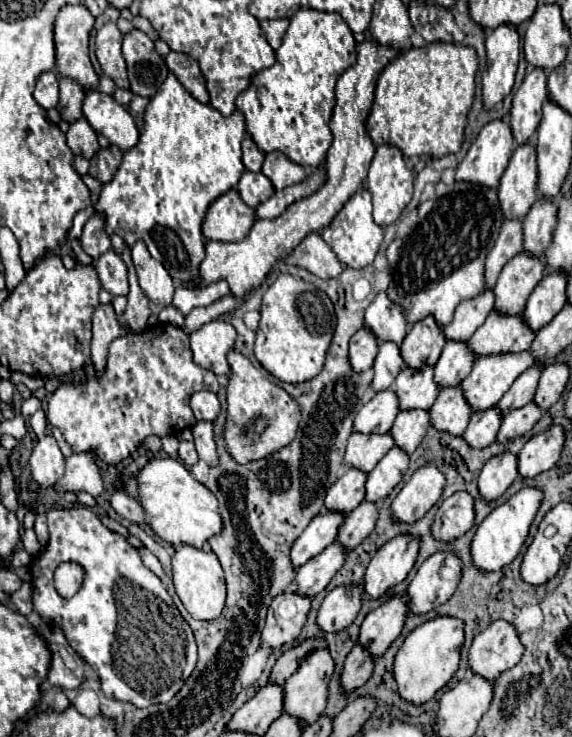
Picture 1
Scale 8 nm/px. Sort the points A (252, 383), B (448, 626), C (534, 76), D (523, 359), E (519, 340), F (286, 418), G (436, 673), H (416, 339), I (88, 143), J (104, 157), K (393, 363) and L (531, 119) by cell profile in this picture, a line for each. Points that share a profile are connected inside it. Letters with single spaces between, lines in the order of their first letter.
A F
B G
C L
D
E
H
I
J
K

